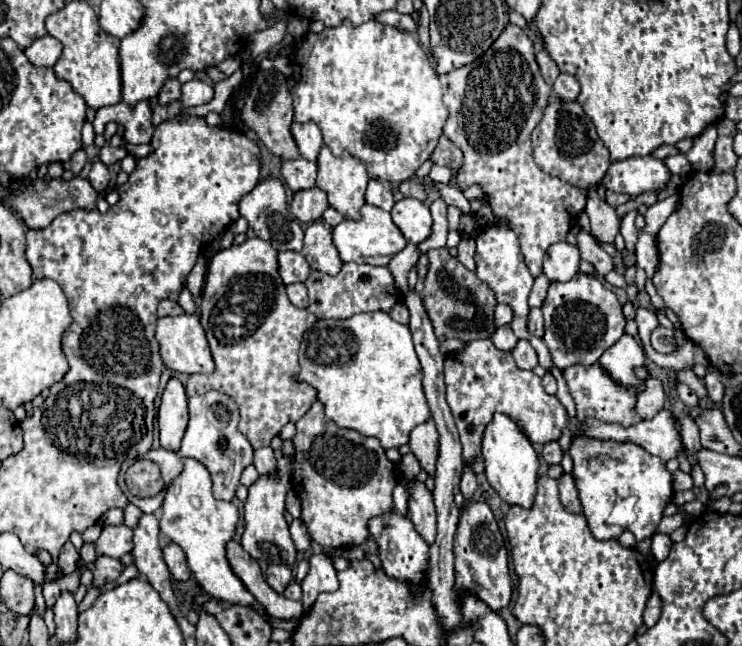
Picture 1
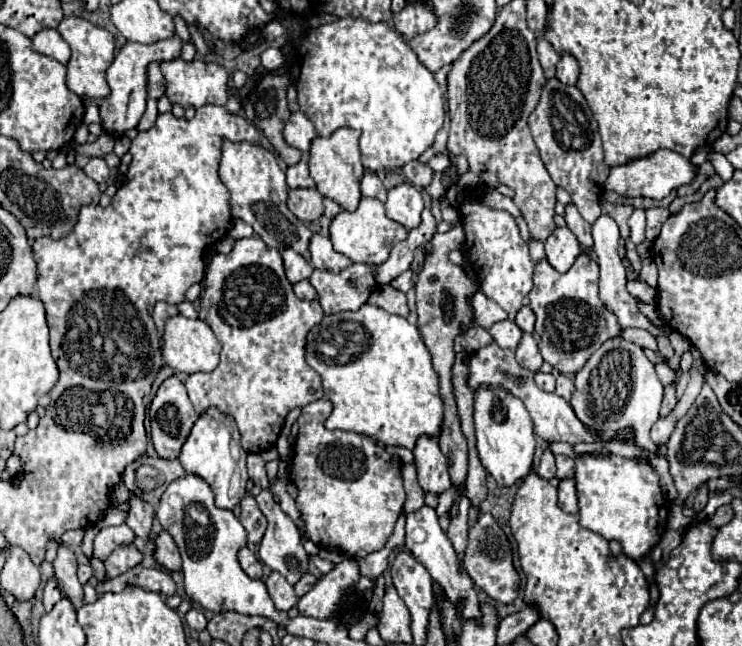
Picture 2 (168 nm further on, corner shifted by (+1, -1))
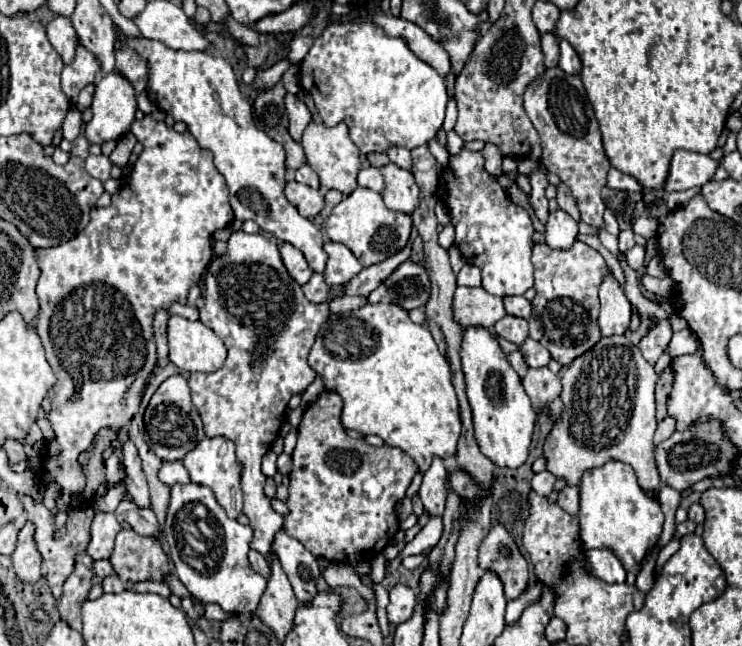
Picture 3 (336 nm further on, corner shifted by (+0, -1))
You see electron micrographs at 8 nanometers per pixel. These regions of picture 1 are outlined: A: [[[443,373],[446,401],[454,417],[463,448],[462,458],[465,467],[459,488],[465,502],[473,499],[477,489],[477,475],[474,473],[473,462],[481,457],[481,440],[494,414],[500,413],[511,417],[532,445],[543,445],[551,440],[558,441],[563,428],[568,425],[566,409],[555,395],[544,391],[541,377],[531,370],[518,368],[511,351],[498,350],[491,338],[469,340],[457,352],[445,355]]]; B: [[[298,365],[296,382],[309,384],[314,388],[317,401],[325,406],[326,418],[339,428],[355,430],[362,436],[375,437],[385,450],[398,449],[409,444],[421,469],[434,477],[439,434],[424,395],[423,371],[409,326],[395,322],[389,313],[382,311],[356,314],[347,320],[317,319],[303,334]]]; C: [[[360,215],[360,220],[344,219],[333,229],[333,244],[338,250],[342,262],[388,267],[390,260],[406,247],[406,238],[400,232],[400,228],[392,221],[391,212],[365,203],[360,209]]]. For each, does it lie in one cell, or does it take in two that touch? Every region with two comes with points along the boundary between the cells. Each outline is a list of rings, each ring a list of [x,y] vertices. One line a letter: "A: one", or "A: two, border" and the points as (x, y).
A: one
B: two, border (430, 417), (411, 430), (408, 437), (409, 443)
C: one

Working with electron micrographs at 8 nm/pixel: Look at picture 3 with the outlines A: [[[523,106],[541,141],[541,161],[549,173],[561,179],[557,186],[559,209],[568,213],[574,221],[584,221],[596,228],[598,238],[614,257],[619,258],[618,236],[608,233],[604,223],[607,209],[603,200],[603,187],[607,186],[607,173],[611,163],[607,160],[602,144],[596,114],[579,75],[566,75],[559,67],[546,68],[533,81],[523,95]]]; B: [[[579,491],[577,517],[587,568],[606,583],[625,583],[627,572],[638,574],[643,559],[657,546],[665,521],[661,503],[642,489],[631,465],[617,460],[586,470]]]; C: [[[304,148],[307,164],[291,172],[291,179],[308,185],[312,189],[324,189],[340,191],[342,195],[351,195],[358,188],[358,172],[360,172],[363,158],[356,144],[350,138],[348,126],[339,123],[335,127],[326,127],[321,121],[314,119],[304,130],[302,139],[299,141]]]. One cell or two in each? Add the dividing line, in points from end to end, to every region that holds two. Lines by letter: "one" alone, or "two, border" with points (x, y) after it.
A: two, border (561, 182), (567, 187), (575, 200), (581, 219)
B: two, border (585, 550), (602, 546), (609, 548), (621, 562), (626, 572)
C: two, border (307, 164), (316, 174), (321, 188)

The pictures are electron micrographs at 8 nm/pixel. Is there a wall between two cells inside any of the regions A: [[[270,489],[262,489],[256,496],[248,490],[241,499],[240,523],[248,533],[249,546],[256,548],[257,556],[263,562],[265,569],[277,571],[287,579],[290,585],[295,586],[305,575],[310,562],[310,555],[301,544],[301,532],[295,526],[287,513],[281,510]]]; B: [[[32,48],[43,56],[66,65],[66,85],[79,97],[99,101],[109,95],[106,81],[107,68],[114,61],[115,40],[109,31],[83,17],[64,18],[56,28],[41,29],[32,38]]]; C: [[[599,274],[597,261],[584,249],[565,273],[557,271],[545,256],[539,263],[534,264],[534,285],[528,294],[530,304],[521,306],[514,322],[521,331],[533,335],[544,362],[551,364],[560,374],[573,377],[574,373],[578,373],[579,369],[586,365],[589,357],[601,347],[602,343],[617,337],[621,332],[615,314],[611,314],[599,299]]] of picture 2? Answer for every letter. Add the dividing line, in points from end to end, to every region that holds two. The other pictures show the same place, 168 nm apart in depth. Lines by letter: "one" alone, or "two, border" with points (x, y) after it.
A: two, border (256, 498), (257, 506), (266, 518), (266, 529), (256, 547)
B: two, border (56, 27), (56, 30), (70, 49), (71, 54), (66, 64)
C: two, border (526, 305), (530, 308), (535, 318), (532, 334)

